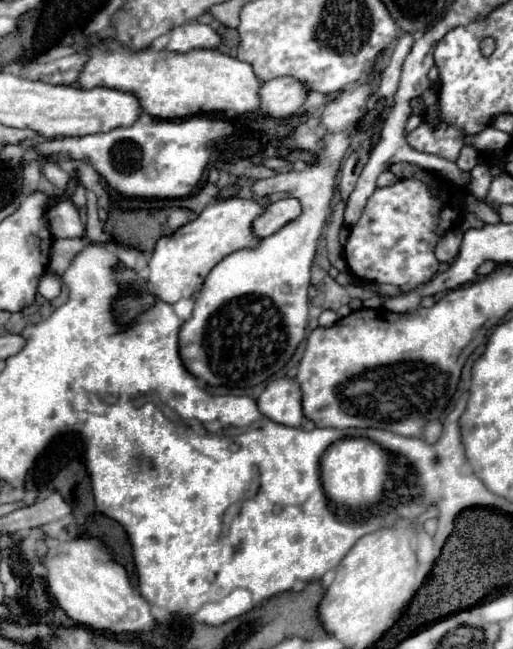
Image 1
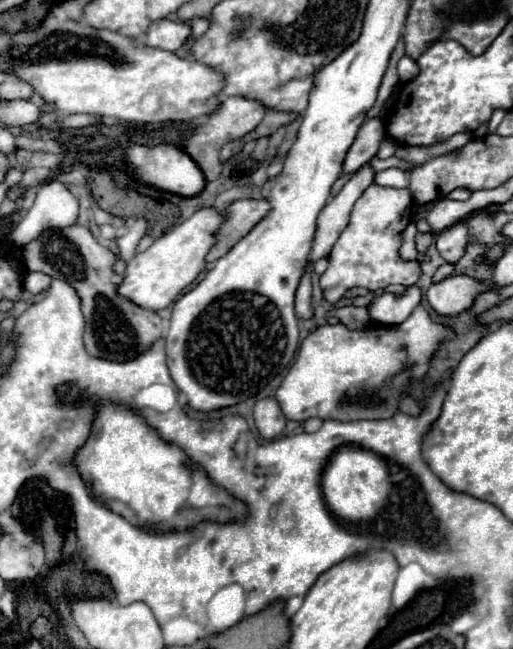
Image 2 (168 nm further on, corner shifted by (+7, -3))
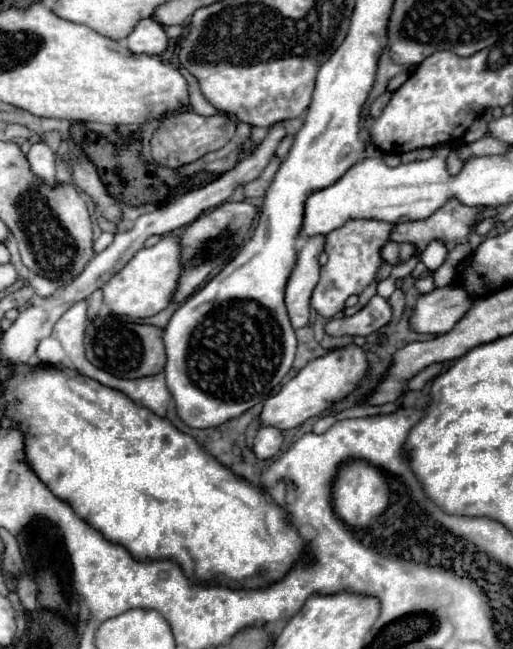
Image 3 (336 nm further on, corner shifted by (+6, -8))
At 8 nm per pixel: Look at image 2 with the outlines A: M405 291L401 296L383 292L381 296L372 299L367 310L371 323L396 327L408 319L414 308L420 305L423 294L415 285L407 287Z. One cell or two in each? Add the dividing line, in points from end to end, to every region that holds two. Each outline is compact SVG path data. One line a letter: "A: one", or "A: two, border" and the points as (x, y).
A: one

